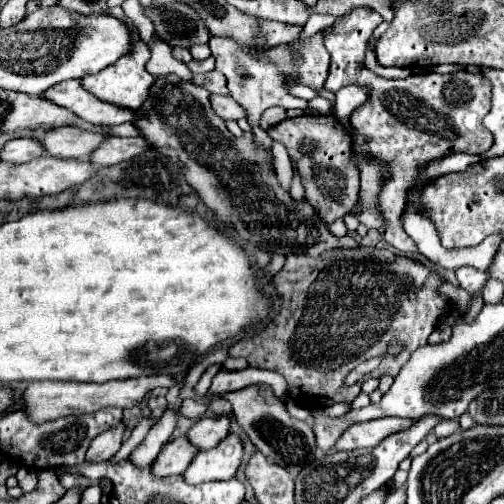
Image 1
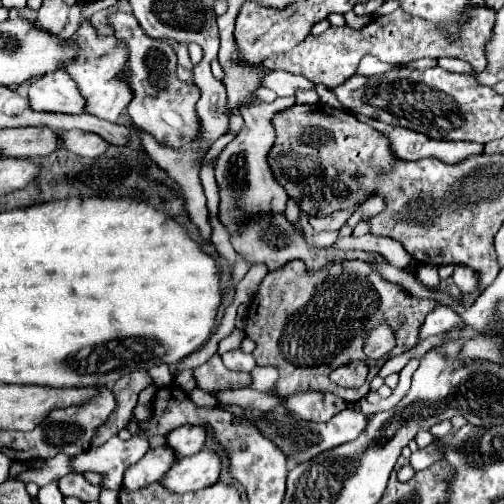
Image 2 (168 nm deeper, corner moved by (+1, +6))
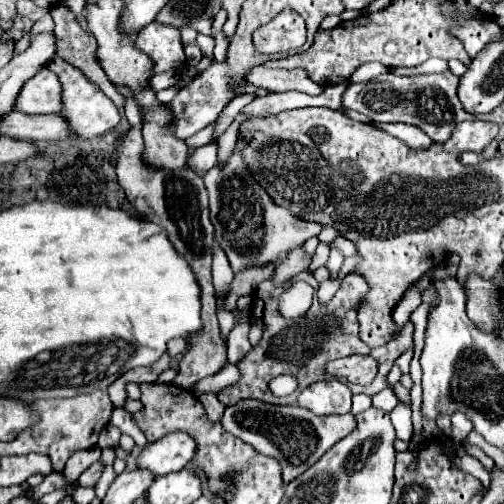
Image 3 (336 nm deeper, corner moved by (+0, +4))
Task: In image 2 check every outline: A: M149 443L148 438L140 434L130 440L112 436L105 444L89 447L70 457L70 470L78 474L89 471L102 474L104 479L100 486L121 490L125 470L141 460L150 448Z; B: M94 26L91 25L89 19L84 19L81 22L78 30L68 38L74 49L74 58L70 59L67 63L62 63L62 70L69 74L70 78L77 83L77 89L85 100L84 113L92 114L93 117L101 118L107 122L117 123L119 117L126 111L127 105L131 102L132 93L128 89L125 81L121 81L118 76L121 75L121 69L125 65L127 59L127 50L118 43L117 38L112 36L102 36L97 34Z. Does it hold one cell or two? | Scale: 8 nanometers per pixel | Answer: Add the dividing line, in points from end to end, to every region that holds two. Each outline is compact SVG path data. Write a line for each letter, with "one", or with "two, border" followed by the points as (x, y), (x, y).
A: one
B: one

